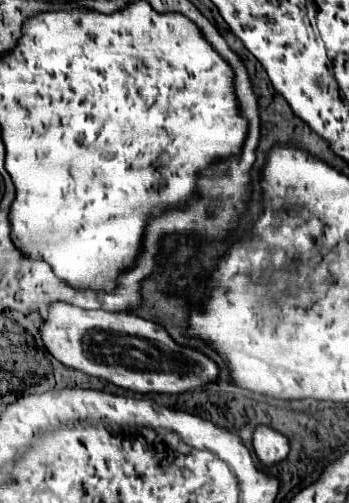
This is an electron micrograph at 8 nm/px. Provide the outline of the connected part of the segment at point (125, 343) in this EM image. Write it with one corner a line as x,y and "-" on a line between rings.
57,302
47,312
41,336
47,350
65,366
141,394
183,394
219,378
219,366
209,356
177,344
163,326
129,312
83,310

